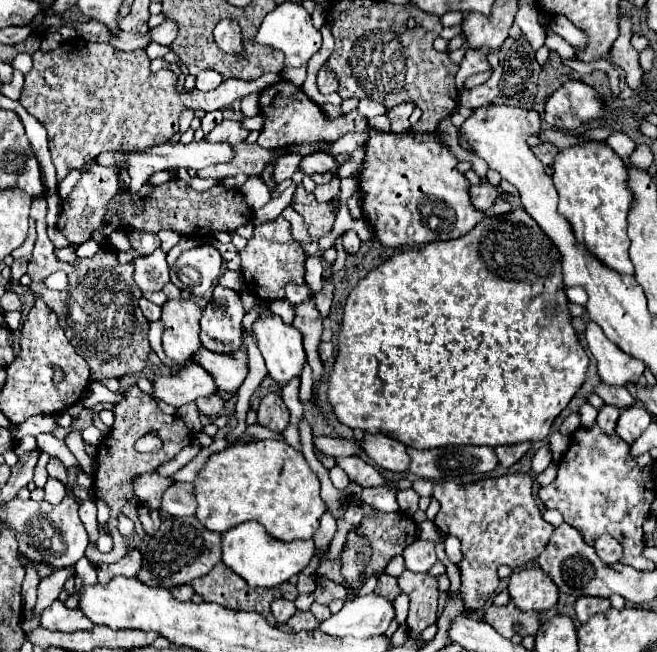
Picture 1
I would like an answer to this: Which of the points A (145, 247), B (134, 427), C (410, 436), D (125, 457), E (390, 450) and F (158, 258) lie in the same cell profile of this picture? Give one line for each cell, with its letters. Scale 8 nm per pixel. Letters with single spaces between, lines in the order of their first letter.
A
B D
C
E
F

